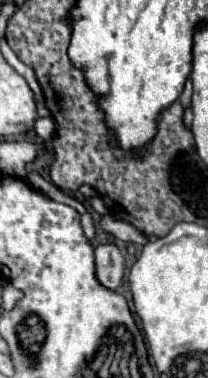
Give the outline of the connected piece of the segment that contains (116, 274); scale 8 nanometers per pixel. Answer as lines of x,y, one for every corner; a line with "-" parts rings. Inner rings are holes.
113,243
99,245
95,249
95,265
97,265
97,277
105,287
117,289
121,285
125,263
117,245

